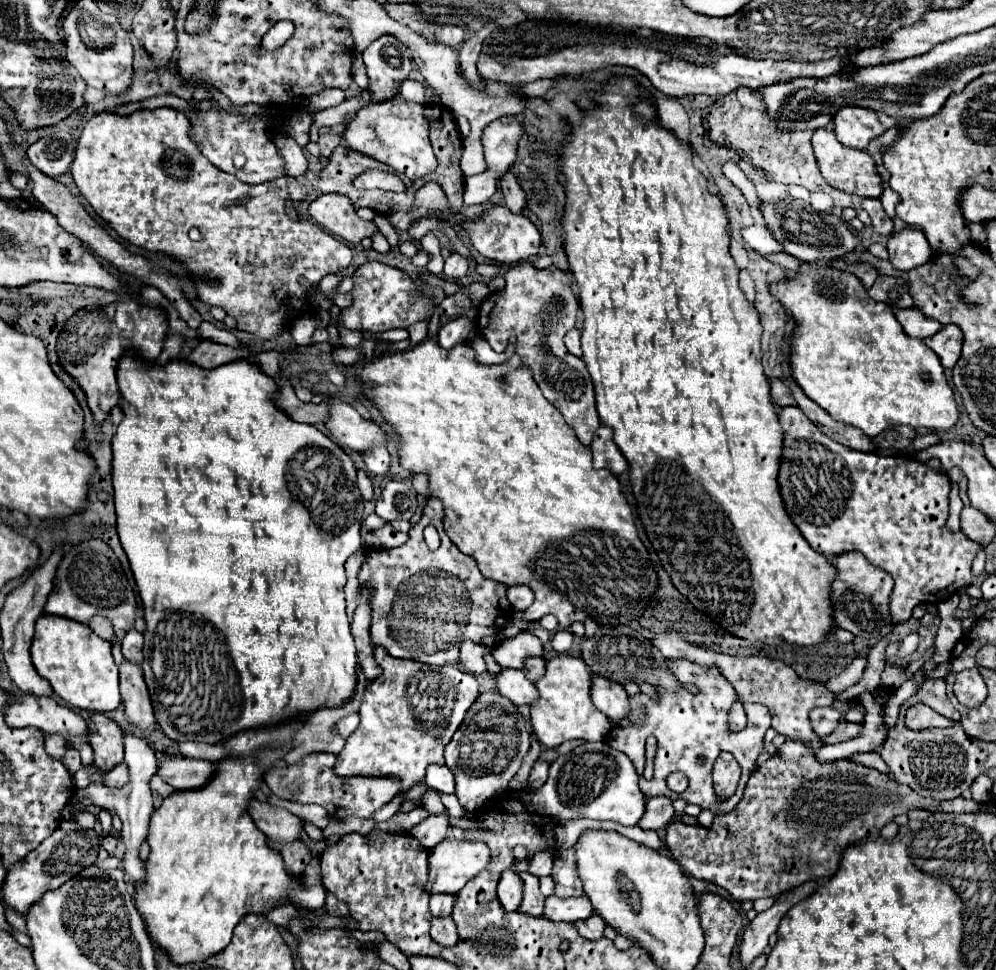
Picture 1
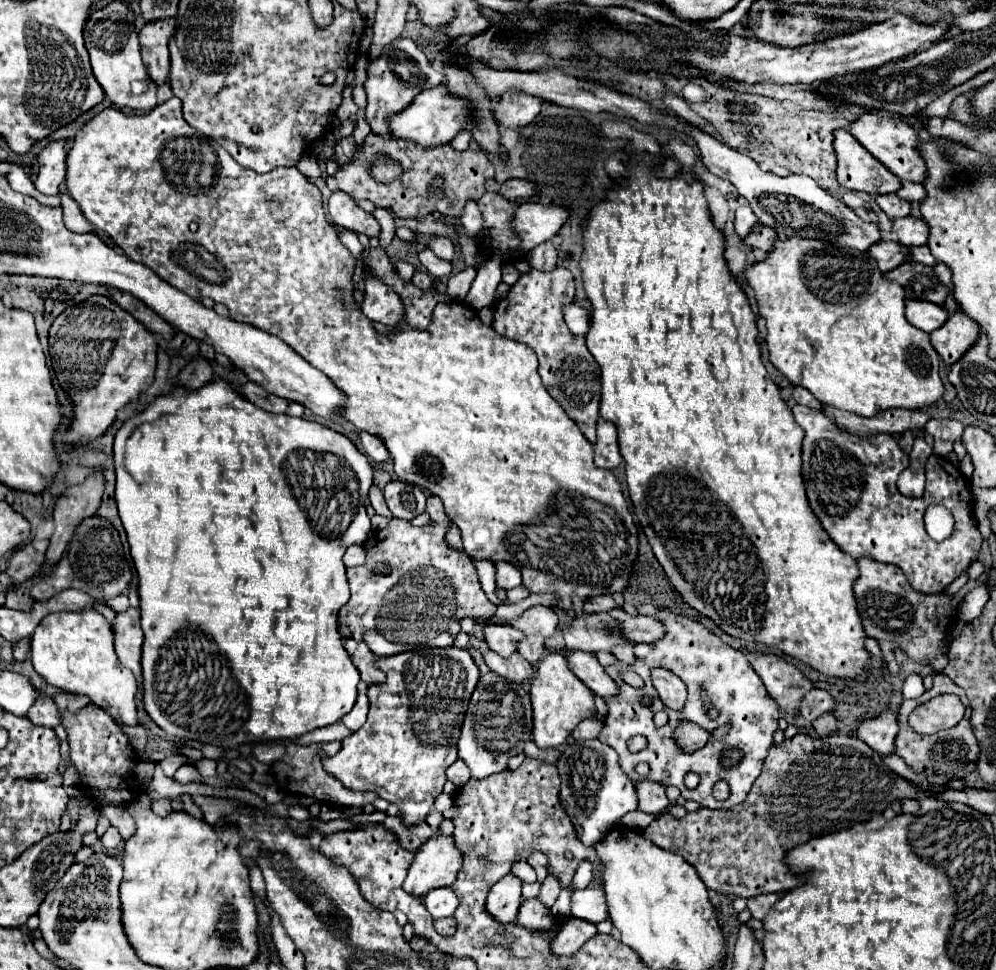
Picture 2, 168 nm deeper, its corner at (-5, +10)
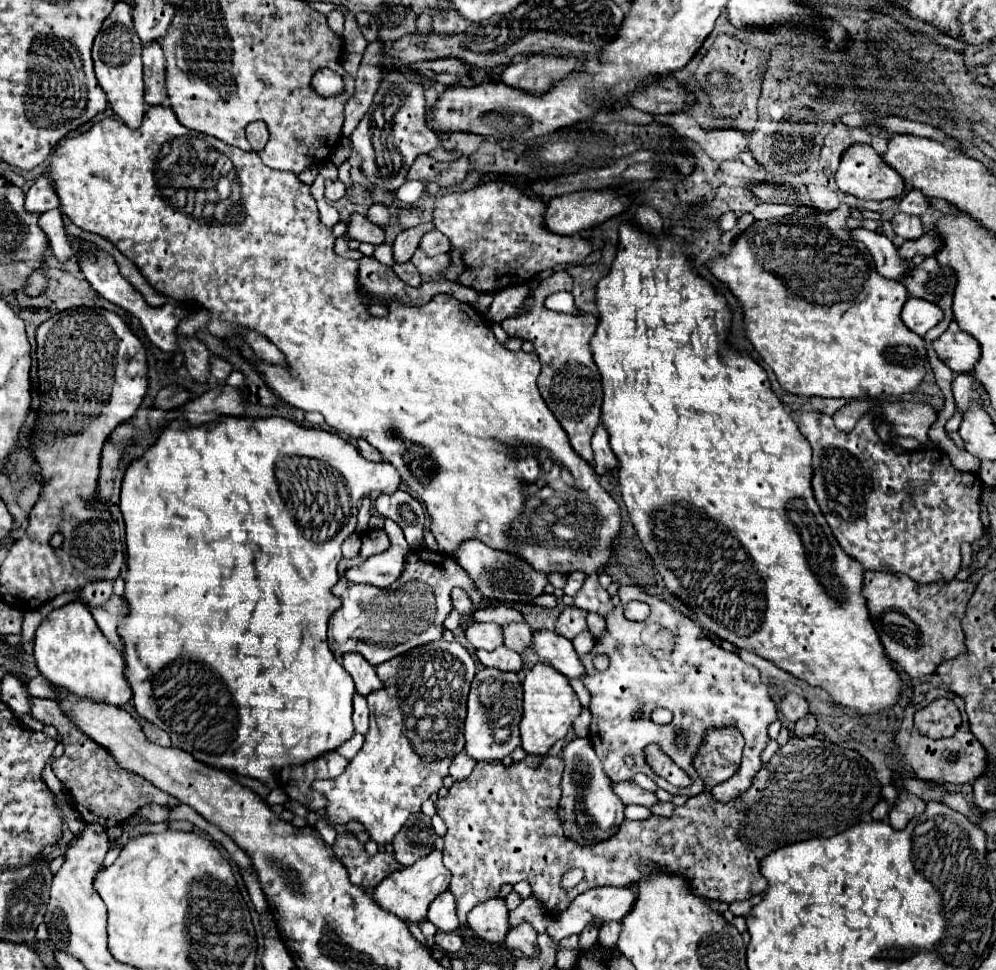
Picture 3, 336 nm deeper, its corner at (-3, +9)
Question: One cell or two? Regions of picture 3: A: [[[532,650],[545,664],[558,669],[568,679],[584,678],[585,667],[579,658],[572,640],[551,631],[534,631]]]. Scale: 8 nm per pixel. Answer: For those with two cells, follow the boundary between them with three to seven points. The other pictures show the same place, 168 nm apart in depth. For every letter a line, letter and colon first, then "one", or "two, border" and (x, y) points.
A: one

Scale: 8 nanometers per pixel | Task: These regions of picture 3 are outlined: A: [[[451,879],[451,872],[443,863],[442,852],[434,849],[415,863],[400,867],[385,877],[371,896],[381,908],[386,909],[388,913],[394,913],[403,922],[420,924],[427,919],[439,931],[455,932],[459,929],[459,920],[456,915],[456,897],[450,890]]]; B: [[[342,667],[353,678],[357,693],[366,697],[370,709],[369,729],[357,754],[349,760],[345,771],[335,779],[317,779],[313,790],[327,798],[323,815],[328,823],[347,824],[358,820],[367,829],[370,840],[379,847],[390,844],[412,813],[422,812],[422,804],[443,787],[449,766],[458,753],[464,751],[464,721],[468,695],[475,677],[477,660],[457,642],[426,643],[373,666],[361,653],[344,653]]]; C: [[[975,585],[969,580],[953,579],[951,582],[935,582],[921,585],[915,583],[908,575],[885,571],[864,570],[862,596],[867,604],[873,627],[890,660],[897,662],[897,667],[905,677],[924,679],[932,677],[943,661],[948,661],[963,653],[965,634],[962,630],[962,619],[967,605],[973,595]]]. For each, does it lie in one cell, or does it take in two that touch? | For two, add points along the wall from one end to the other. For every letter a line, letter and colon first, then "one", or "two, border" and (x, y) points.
A: two, border (449, 890), (443, 890), (428, 905), (426, 918)
B: two, border (375, 666), (376, 675), (383, 686), (381, 689), (365, 696)
C: one

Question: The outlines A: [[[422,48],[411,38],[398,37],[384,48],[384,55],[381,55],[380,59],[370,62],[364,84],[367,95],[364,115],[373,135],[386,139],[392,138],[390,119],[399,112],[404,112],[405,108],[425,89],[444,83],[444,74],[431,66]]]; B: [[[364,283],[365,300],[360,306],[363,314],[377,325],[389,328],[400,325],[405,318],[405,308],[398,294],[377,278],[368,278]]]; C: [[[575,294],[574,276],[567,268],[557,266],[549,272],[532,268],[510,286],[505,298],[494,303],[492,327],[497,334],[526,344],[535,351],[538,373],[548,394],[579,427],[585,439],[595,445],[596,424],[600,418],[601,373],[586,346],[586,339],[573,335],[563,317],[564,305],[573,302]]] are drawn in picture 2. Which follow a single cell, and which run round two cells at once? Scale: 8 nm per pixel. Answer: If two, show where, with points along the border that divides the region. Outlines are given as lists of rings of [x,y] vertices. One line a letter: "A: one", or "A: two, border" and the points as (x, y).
A: one
B: one
C: one

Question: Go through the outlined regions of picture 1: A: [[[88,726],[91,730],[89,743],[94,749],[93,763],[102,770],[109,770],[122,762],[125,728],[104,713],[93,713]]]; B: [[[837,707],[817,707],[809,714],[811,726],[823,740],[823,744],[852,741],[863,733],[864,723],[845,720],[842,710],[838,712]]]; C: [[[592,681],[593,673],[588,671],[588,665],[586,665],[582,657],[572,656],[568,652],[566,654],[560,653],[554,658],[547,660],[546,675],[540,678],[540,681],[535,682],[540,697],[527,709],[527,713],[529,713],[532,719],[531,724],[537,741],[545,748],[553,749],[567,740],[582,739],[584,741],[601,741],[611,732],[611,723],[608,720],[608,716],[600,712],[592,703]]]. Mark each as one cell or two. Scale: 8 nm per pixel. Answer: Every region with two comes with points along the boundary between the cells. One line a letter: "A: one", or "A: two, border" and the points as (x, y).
A: one
B: two, border (843, 718), (831, 733), (820, 738)
C: one

